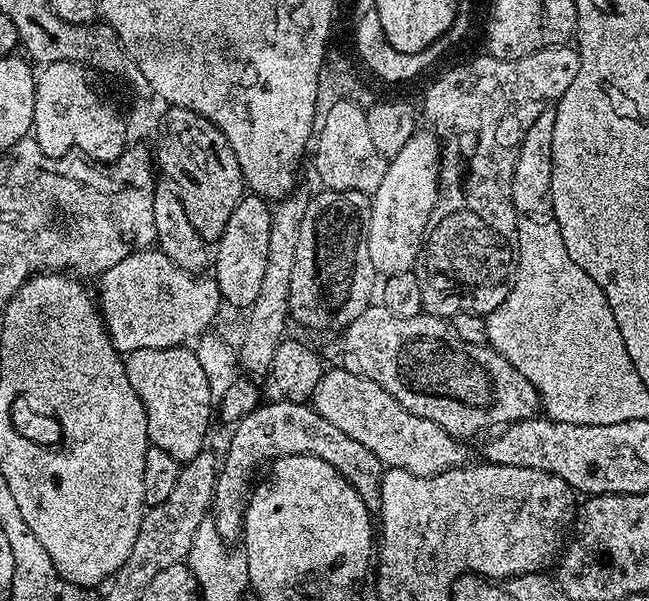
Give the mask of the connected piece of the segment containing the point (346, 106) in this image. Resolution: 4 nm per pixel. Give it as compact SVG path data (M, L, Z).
M333 99L328 113L323 113L318 124L318 135L314 140L314 152L316 148L316 176L321 180L323 187L330 192L341 192L342 190L358 190L359 192L373 193L382 186L382 178L388 169L388 160L374 146L370 135L370 129L366 126L366 111L359 108L352 101Z

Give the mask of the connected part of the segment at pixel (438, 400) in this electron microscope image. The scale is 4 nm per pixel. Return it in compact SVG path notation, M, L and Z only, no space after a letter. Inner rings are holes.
M376 302L362 310L354 322L339 329L329 340L332 341L322 348L322 356L332 368L341 368L370 382L378 382L378 386L382 386L390 398L406 406L410 414L438 422L442 430L457 438L476 436L484 431L487 433L501 426L516 424L519 420L531 420L542 408L536 387L522 378L522 374L518 374L518 370L514 370L514 366L510 366L502 354L495 352L488 344L462 342L451 323L438 316L421 314L414 318L398 318L398 314L390 314L383 304Z

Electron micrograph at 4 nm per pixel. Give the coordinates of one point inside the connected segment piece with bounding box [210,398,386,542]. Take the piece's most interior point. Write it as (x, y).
(285, 428)

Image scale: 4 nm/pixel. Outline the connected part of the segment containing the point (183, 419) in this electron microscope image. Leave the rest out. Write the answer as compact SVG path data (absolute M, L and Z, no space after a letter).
M188 346L134 350L124 356L124 365L126 378L130 378L130 386L134 386L146 410L149 445L158 450L166 450L170 458L181 462L192 460L197 454L205 451L204 439L208 436L208 427L214 423L214 401L210 394L210 385L206 383L206 373L202 371L195 351Z

